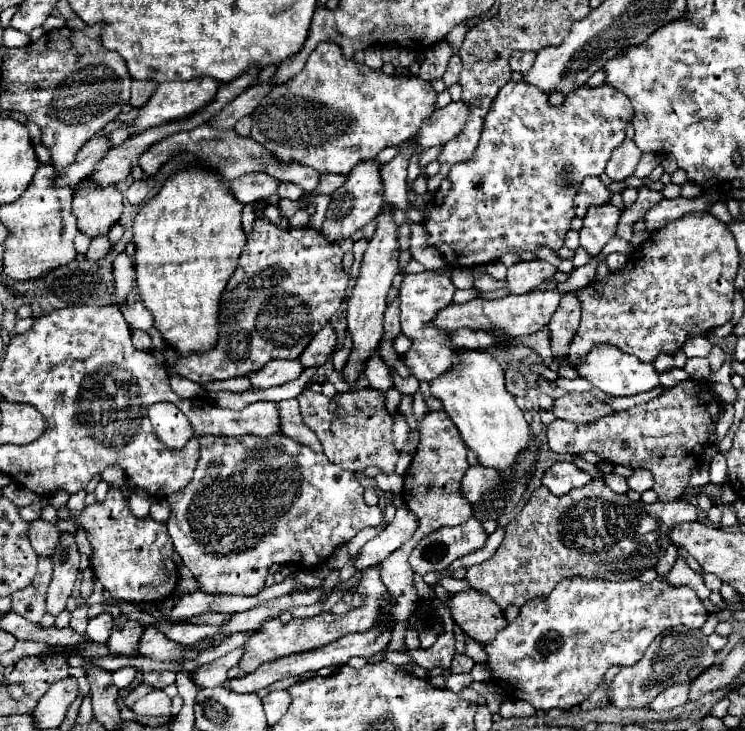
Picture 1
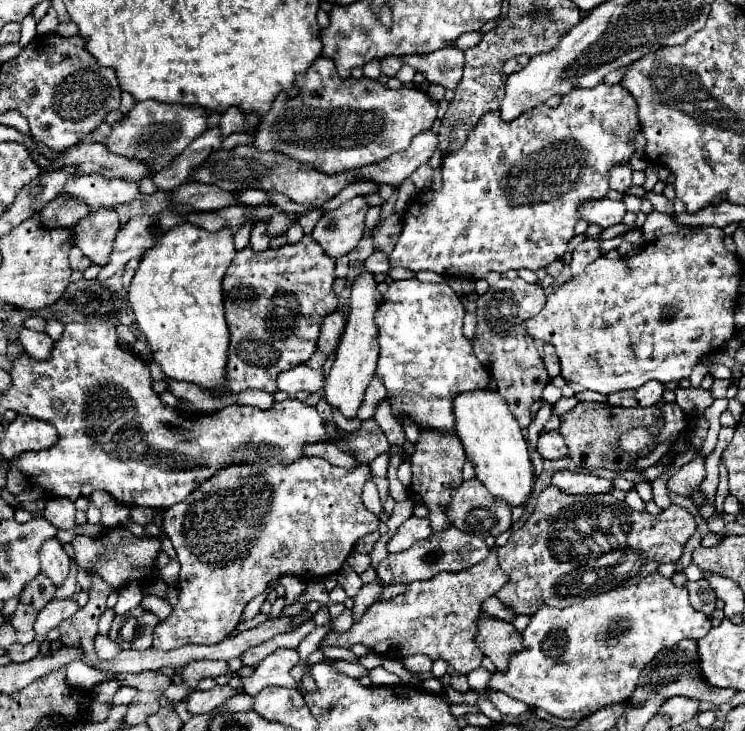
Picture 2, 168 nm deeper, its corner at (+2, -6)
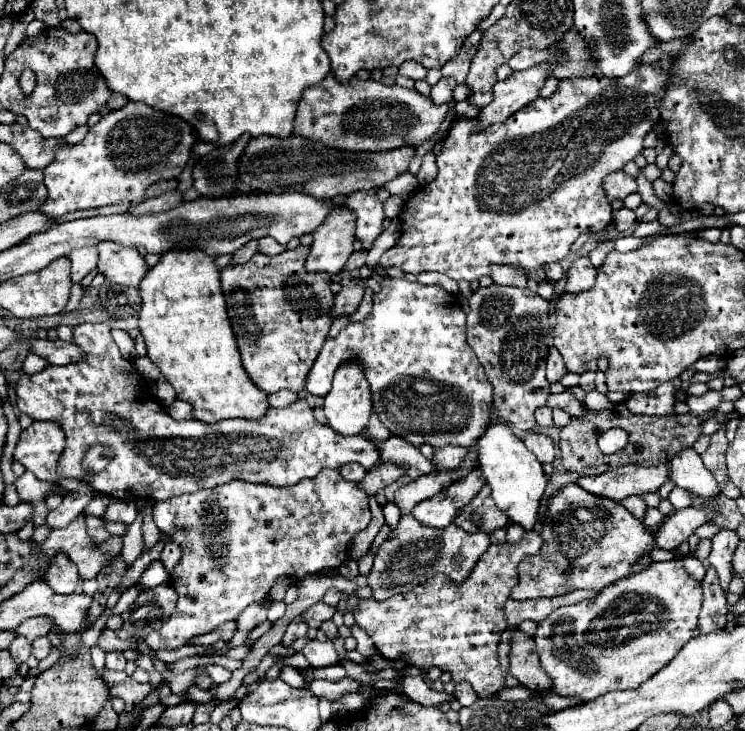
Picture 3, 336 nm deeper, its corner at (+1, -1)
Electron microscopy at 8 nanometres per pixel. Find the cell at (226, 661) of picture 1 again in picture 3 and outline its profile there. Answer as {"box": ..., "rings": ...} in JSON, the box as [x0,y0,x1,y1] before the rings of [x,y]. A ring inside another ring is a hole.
{"box":[282,617,308,645],"rings":[[[296,617],[296,619],[294,619],[290,625],[288,625],[288,629],[286,629],[284,639],[282,639],[282,645],[290,645],[294,639],[304,637],[304,635],[306,635],[306,631],[308,631],[306,621],[304,621],[302,617]]]}

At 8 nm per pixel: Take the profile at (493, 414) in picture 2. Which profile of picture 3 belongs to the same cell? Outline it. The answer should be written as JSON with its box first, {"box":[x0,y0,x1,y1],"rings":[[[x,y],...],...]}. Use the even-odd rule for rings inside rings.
{"box":[478,423,548,531],"rings":[[[506,423],[488,425],[484,435],[478,439],[478,453],[480,453],[480,469],[492,489],[492,499],[496,501],[498,509],[502,509],[510,523],[524,527],[526,531],[534,529],[538,521],[538,507],[548,485],[548,479],[542,471],[542,463],[526,449],[522,439],[518,439]]]}

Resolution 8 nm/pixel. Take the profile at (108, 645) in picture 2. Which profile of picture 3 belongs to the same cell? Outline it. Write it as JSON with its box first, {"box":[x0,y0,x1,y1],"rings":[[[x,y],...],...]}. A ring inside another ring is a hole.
{"box":[106,653,126,671],"rings":[[[108,653],[106,655],[106,669],[124,671],[124,667],[126,667],[126,659],[122,653]]]}

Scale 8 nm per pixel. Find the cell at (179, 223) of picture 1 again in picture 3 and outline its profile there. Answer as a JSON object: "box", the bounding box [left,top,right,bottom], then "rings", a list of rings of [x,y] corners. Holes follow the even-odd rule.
{"box":[140,251,270,423],"rings":[[[168,251],[162,255],[160,263],[154,265],[140,283],[142,311],[140,311],[140,333],[146,341],[148,357],[168,379],[176,391],[176,399],[192,405],[192,415],[204,423],[216,423],[222,419],[262,419],[270,407],[268,395],[252,385],[242,357],[236,345],[232,325],[226,315],[226,301],[220,289],[220,269],[214,263],[216,257],[208,257],[200,251]]]}

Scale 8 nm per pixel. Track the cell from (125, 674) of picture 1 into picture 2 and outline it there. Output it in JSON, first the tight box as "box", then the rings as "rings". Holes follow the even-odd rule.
{"box":[113,686,137,704],"rings":[[[121,686],[121,688],[115,692],[115,696],[113,696],[113,704],[129,704],[135,694],[137,694],[137,688]]]}

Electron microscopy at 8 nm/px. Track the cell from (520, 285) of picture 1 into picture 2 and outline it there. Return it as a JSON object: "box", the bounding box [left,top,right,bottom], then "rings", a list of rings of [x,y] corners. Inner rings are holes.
{"box":[473,278,549,428],"rings":[[[501,278],[477,300],[477,332],[473,338],[475,356],[495,380],[493,386],[507,400],[521,428],[527,428],[531,424],[531,404],[541,398],[541,392],[549,382],[537,344],[533,342],[533,338],[527,338],[521,328],[523,320],[539,314],[543,306],[545,288],[539,282],[529,284],[523,278]]]}

